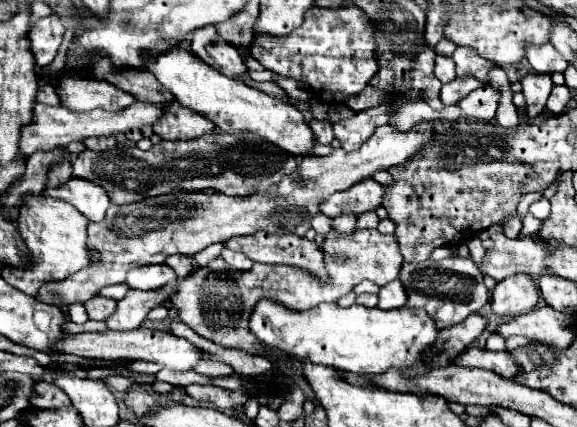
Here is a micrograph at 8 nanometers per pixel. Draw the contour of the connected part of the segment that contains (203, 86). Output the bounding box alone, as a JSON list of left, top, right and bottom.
[149,47,315,157]

